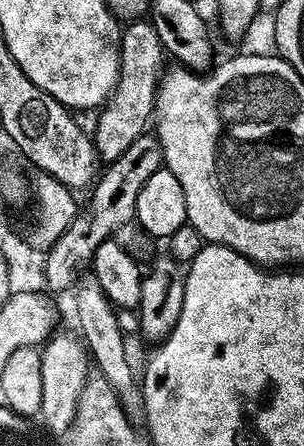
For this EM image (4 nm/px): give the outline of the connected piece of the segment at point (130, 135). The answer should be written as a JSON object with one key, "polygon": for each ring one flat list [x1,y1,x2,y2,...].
{"polygon":[[130,22,121,37,121,76,117,88,96,116,95,142,97,157,102,164,118,163,123,153,127,153,127,149,131,149,146,134,148,127,145,126,148,123,150,126,157,109,157,88,161,85,166,67,165,47,159,41,159,33,155,33,152,22]]}

